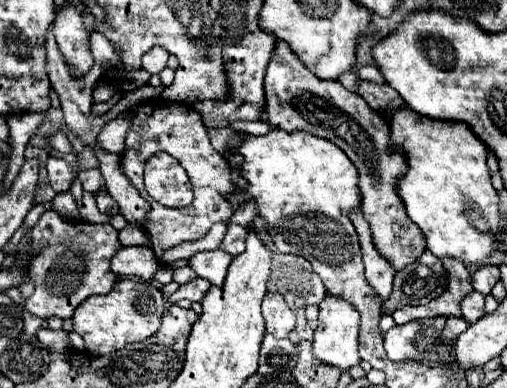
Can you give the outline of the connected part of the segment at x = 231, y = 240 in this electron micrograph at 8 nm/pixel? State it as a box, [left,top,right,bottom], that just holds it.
[219,223,245,255]

